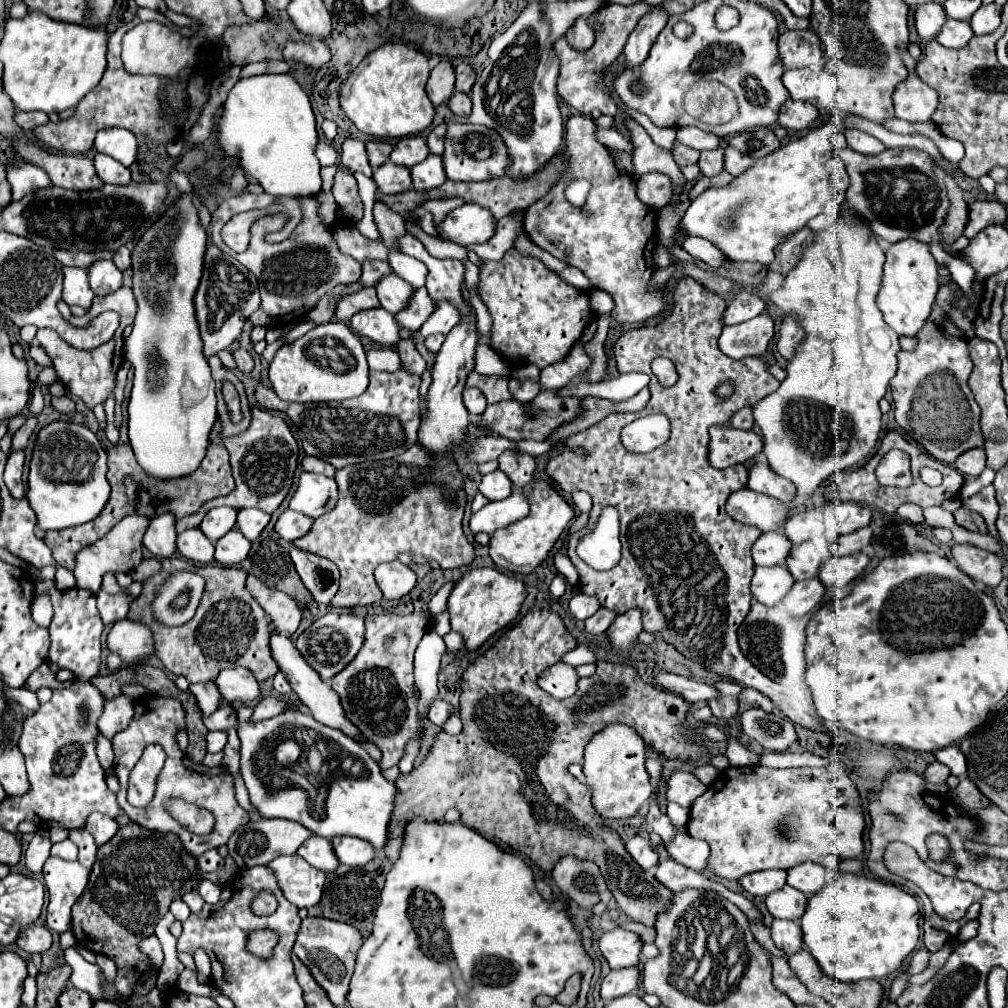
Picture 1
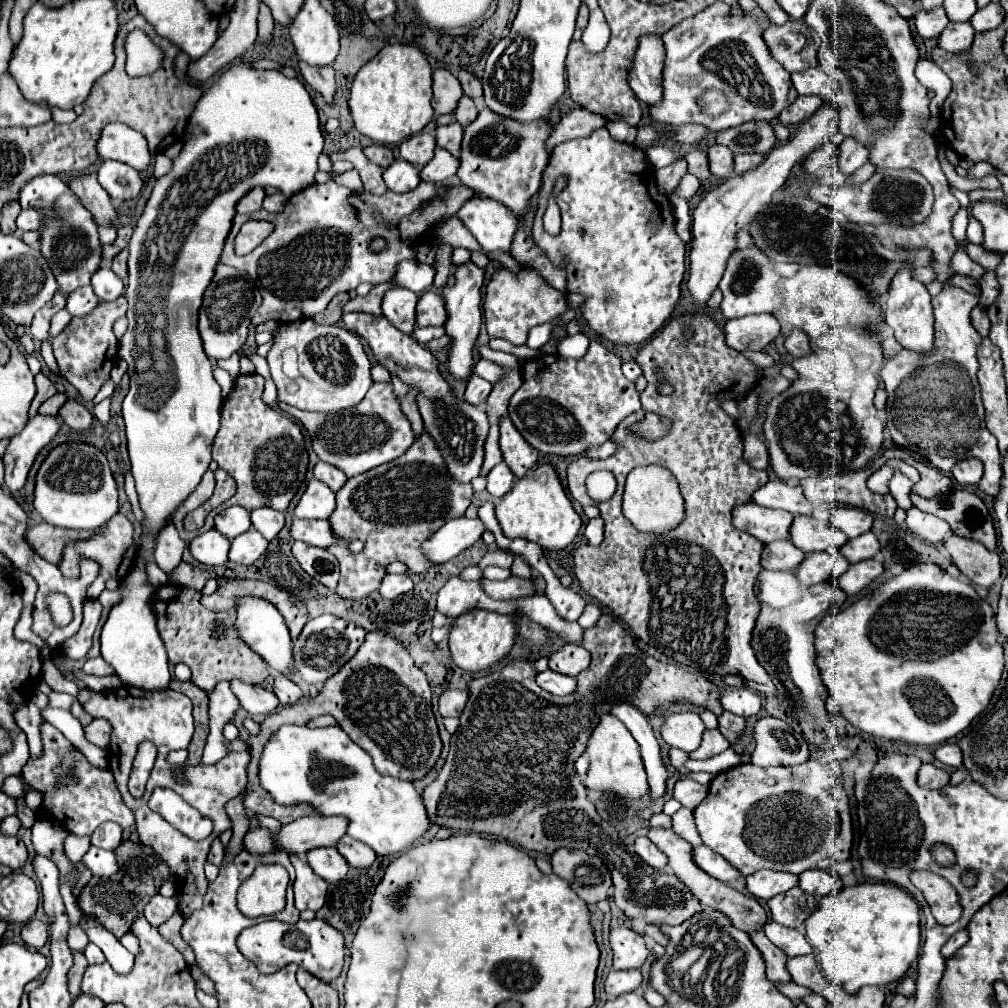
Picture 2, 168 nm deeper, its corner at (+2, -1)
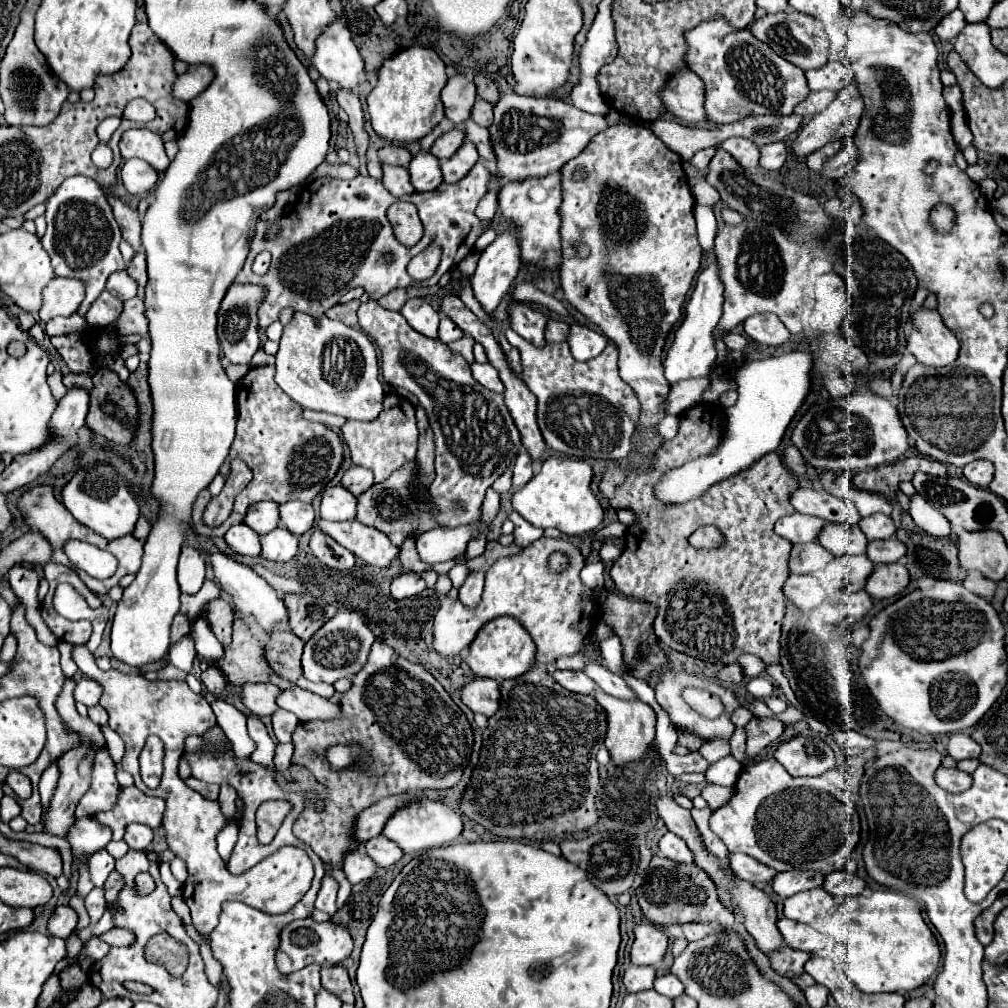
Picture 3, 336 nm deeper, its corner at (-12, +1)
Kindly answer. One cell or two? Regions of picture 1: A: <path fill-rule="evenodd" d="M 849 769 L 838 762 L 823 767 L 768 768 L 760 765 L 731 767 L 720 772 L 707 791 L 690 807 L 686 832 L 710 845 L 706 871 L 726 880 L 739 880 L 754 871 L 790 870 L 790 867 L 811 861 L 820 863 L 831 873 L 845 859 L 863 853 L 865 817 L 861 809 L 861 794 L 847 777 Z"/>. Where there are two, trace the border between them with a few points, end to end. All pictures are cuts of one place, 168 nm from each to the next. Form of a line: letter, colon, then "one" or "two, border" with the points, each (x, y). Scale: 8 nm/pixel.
A: one

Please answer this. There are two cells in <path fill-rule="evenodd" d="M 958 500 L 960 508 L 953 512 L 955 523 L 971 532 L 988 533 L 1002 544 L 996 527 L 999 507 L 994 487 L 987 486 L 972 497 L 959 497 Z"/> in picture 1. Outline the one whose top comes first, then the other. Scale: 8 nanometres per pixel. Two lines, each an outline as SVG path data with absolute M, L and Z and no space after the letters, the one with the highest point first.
M987 486L982 491L979 491L979 493L972 495L972 497L967 497L966 499L959 497L958 500L960 502L960 508L979 513L988 527L988 534L997 543L1002 544L996 527L999 507L994 487Z
M959 508L953 513L955 523L964 527L964 529L981 534L988 533L988 527L979 513L971 512L963 508Z

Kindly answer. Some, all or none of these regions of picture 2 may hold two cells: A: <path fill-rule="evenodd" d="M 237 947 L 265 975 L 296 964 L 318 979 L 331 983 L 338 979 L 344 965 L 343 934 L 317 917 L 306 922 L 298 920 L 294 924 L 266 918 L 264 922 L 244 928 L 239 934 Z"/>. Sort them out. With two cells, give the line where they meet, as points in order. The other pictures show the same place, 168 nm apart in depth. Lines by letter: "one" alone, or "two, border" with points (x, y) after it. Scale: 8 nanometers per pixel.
A: one

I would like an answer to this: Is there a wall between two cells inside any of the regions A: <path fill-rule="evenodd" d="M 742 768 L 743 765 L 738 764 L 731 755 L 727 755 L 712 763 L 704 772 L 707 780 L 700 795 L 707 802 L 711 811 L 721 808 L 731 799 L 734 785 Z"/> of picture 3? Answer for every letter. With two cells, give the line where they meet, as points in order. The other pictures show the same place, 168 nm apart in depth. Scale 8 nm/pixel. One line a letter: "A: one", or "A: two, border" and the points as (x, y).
A: two, border (706, 783), (712, 782), (733, 787)

